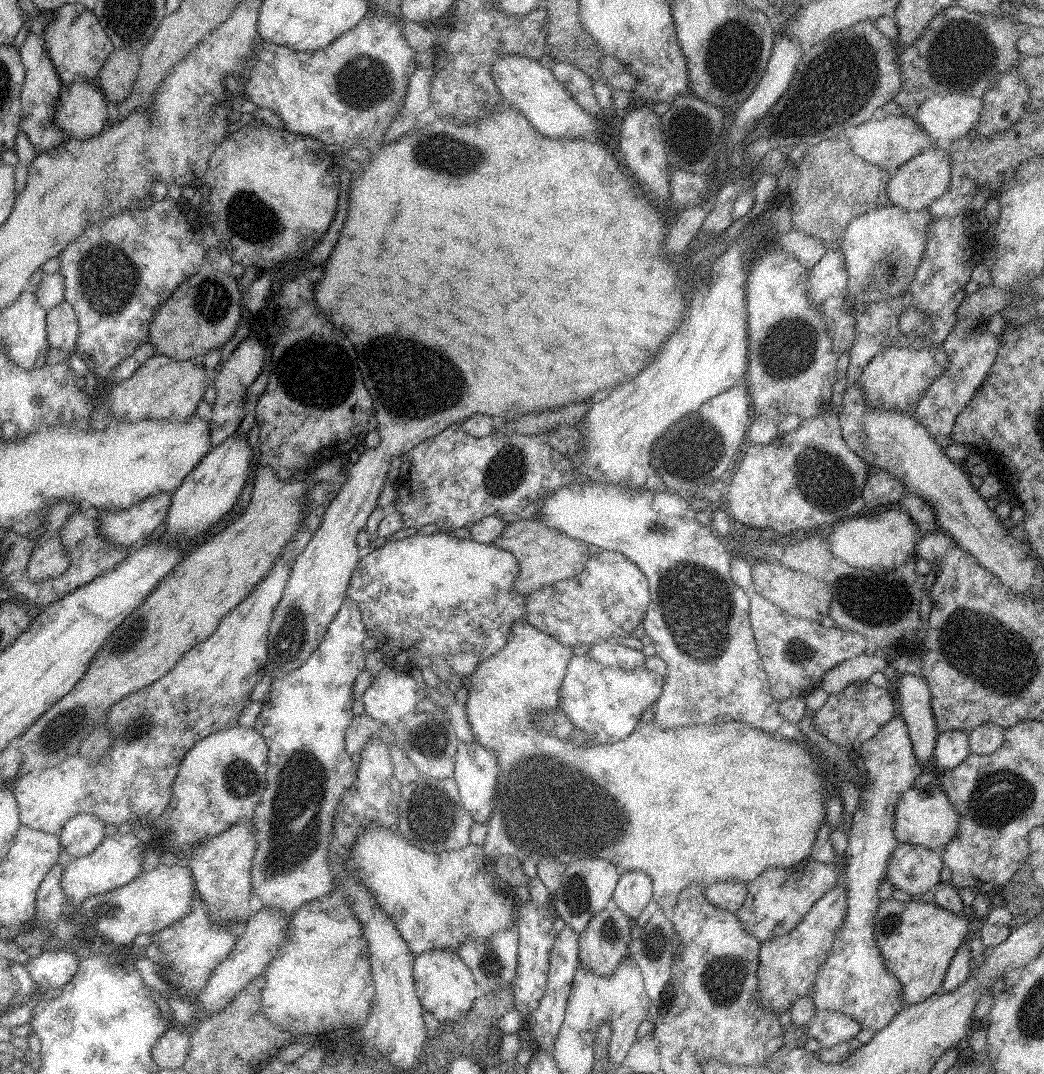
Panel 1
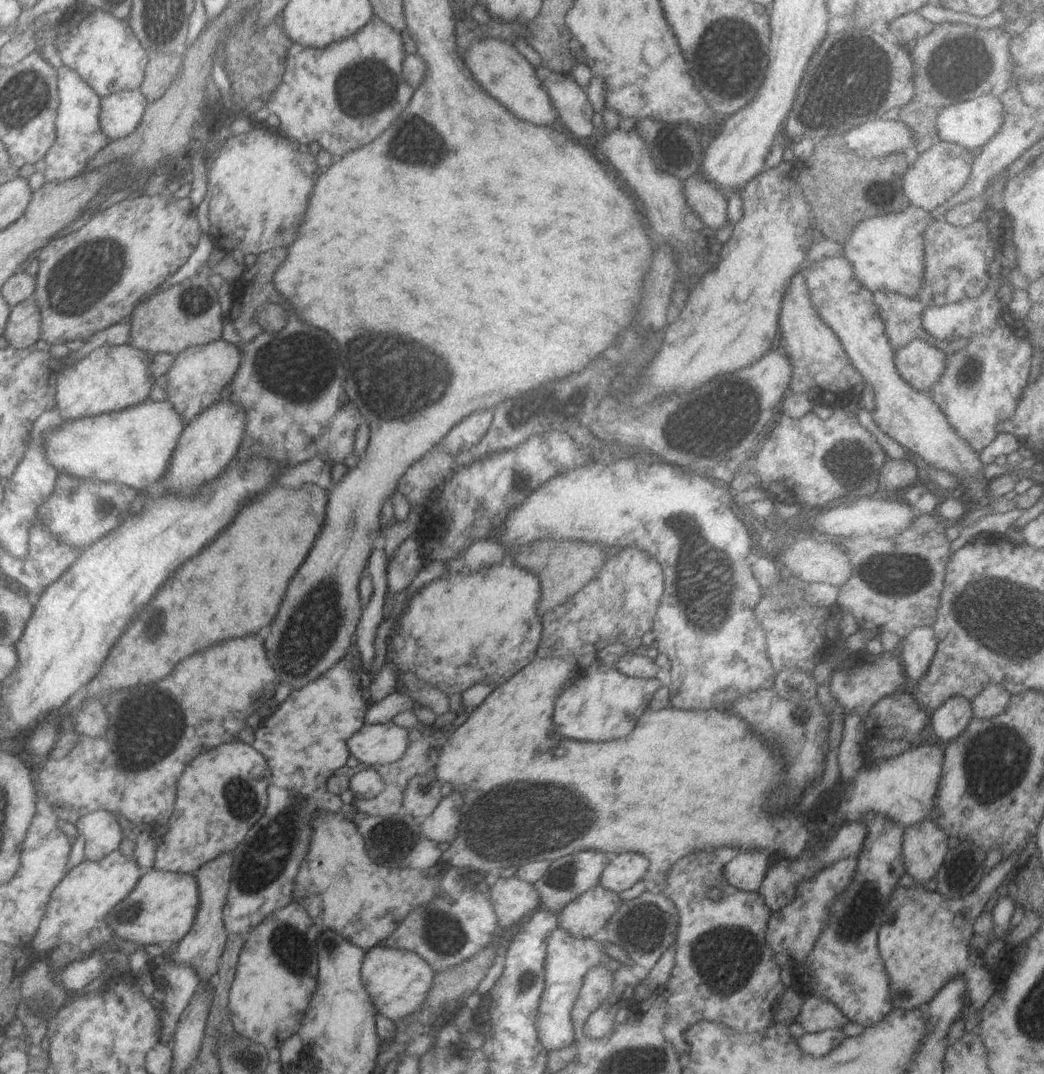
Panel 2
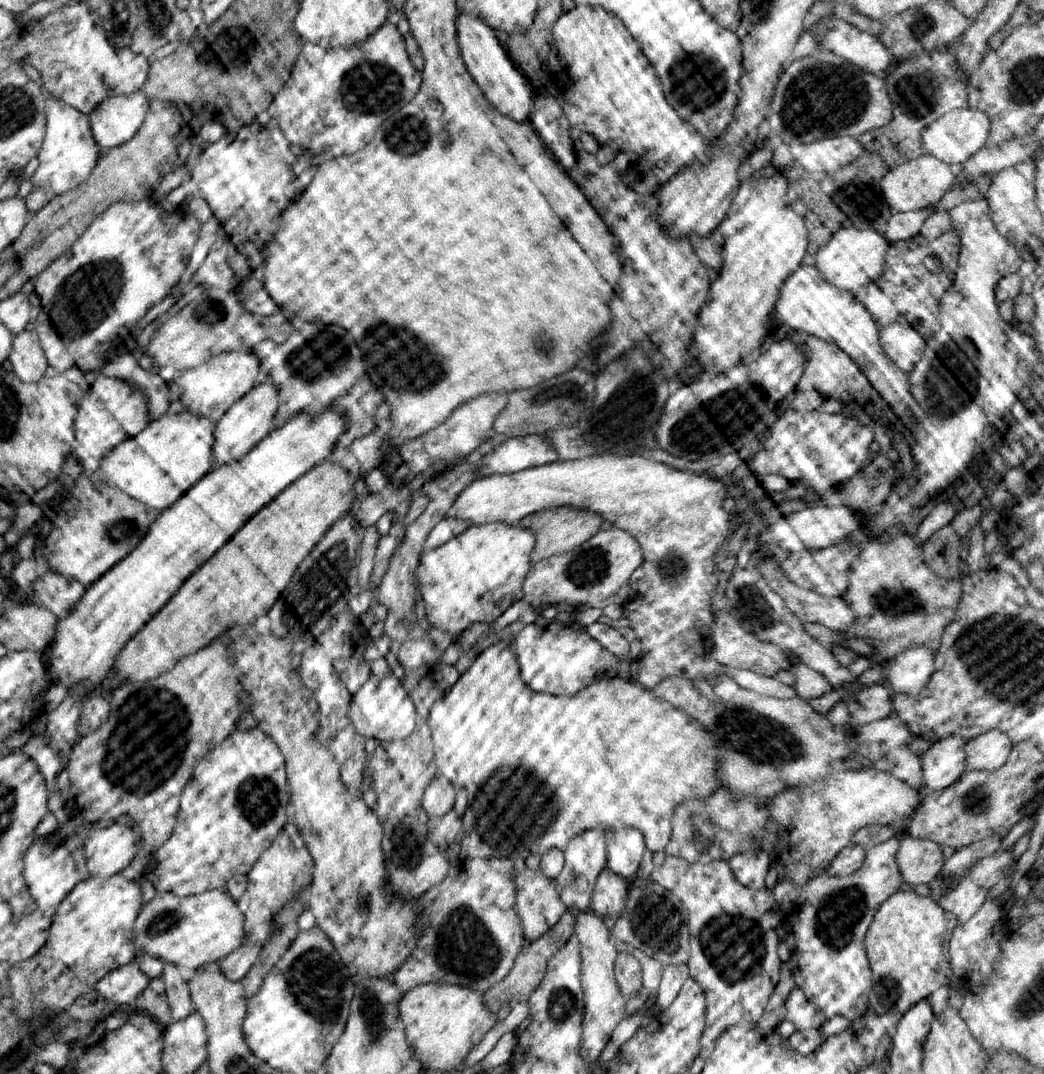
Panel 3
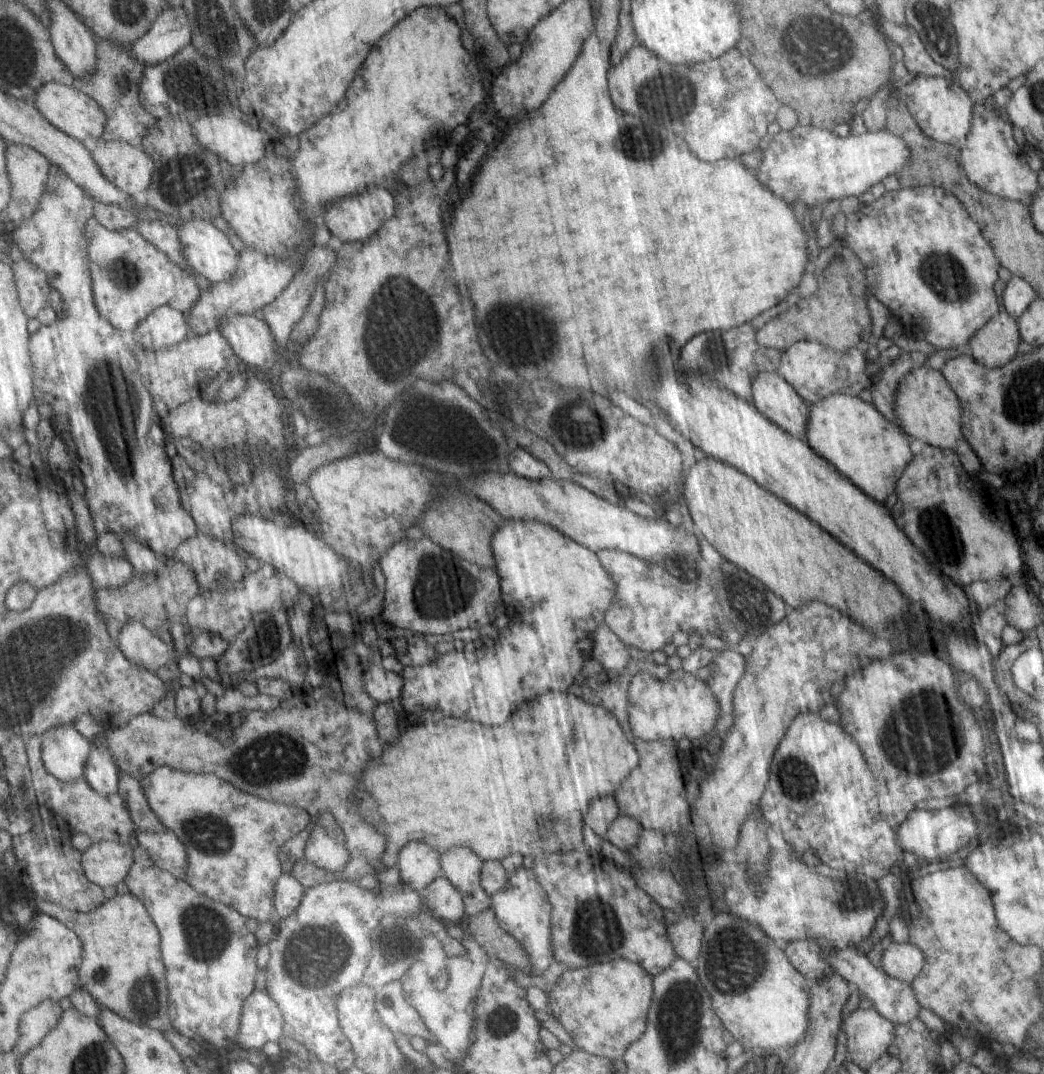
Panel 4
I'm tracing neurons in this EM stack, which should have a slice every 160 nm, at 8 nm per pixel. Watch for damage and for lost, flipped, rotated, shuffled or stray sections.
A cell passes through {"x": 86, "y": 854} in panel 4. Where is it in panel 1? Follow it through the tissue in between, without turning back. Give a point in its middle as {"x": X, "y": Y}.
{"x": 916, "y": 870}

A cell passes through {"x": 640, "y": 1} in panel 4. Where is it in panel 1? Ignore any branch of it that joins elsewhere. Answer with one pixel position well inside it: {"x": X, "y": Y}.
{"x": 305, "y": 15}

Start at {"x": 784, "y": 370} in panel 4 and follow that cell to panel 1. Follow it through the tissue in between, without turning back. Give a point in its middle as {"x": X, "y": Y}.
{"x": 245, "y": 365}

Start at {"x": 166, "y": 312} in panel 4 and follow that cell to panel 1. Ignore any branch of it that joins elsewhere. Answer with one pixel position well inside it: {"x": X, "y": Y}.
{"x": 896, "y": 380}

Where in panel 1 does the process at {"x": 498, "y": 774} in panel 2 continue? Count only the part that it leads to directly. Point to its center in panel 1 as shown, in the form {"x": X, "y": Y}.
{"x": 710, "y": 805}

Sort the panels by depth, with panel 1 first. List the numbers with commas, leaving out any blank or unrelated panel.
1, 2, 3, 4

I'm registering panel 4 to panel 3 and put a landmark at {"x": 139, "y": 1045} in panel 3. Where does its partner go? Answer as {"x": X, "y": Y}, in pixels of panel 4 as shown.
{"x": 900, "y": 1029}

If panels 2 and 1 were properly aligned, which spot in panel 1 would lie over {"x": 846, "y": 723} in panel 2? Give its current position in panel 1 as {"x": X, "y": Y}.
{"x": 839, "y": 756}

